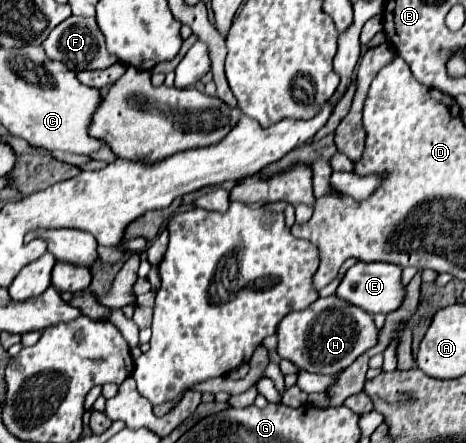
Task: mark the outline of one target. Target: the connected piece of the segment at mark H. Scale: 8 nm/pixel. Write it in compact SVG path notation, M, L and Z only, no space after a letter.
M338 296L318 298L306 310L286 314L280 320L276 334L278 356L290 360L298 370L312 374L336 374L378 342L378 328L374 326L372 316Z

